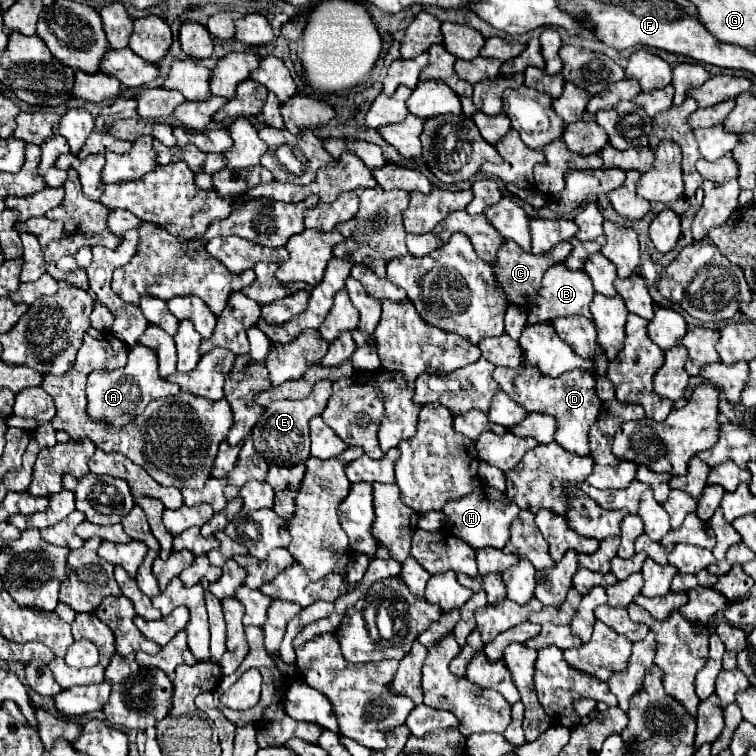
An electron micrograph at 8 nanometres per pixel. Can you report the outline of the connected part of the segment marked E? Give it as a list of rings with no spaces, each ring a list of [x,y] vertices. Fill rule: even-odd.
[[[331,380],[315,382],[311,394],[303,400],[279,400],[271,402],[261,414],[259,422],[253,428],[253,442],[257,452],[265,458],[267,464],[291,466],[309,458],[309,420],[323,414],[327,400],[331,396]]]

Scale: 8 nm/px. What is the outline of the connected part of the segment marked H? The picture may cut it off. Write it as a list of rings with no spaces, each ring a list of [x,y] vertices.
[[[481,486],[479,490],[475,490],[475,494],[467,494],[457,502],[447,502],[447,506],[443,506],[441,512],[447,516],[447,528],[451,534],[465,540],[471,548],[481,550],[485,546],[503,548],[507,544],[509,526],[517,518],[519,508],[505,496],[505,492]]]

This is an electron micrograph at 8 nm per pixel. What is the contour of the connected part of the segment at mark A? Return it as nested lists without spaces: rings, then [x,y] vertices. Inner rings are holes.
[[[137,344],[129,350],[127,366],[115,372],[107,370],[95,370],[87,378],[87,412],[93,420],[103,420],[115,426],[125,426],[133,418],[129,414],[139,414],[145,410],[145,406],[155,398],[167,398],[175,396],[179,392],[177,384],[171,384],[169,380],[163,380],[157,372],[157,358],[153,350]]]

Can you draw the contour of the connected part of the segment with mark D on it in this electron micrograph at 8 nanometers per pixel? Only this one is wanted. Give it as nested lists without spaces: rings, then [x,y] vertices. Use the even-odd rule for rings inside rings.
[[[523,360],[519,370],[495,368],[493,378],[501,386],[501,390],[505,390],[527,412],[549,414],[557,420],[557,430],[555,430],[553,440],[559,446],[563,446],[567,452],[573,452],[579,456],[589,454],[587,432],[589,432],[591,422],[597,420],[599,406],[601,406],[601,400],[595,392],[595,376],[593,374],[587,374],[587,370],[571,370],[557,378],[551,378],[551,376],[539,374],[539,370],[535,370],[535,366],[527,366]]]

